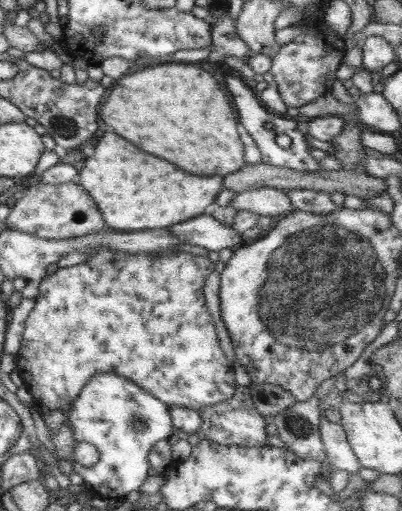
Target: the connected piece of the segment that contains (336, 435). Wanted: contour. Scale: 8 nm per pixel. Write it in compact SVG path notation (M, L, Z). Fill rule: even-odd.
M320 413L319 435L327 453L325 456L327 463L339 471L359 473L362 465L353 453L341 424L329 421L327 416Z

